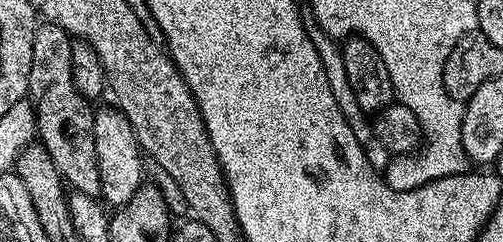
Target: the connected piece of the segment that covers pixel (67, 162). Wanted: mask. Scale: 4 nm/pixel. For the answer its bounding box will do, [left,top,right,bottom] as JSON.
[29,23,101,198]

